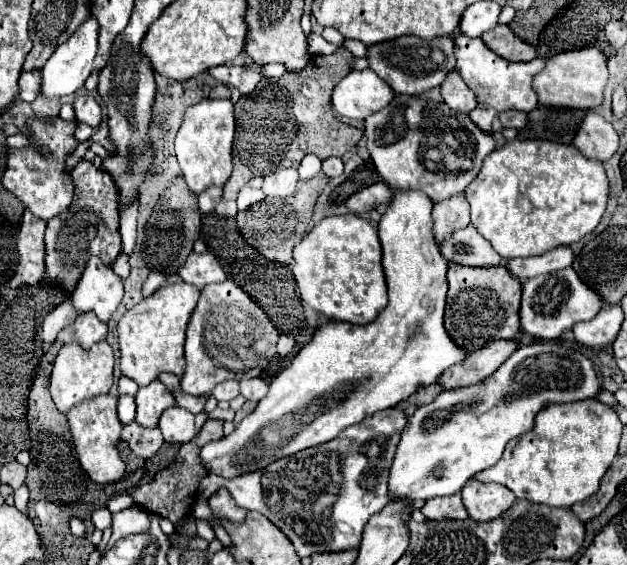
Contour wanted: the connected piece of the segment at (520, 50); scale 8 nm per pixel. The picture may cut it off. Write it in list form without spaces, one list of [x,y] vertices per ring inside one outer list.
[[[498,25],[496,29],[482,35],[482,41],[506,61],[532,61],[536,57],[536,49],[522,39],[518,39],[508,25]]]

